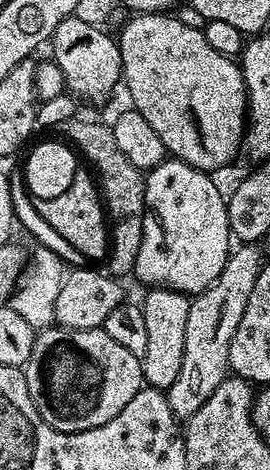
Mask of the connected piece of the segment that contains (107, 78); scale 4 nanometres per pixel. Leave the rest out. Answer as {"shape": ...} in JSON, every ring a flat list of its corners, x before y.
{"shape":[[73,16,64,19,56,27,52,38,52,60,64,71,66,88,75,98,91,97,102,101,122,81,122,60,117,40,109,37,102,25,93,25]]}

